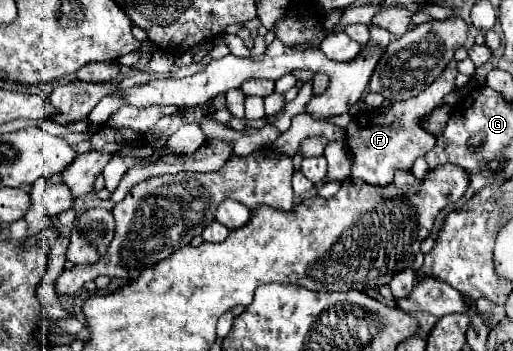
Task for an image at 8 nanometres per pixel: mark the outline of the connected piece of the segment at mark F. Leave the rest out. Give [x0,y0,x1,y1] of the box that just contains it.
[346,59,456,185]

